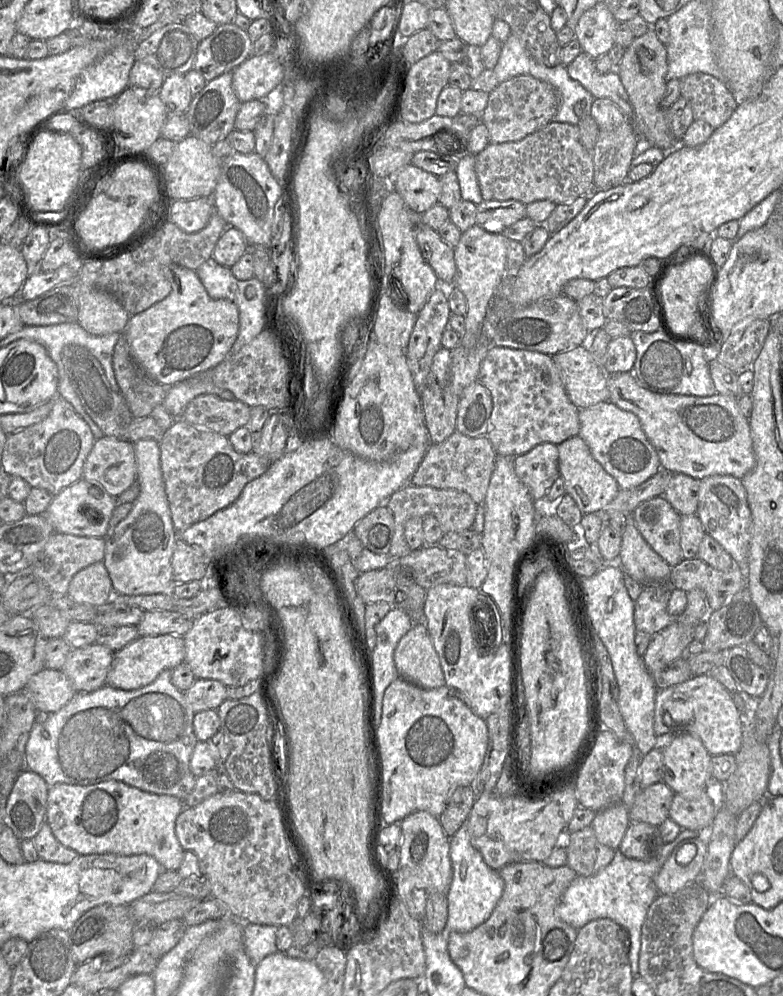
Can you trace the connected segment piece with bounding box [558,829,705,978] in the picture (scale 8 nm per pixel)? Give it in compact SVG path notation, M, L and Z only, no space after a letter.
M682 829L670 843L664 844L660 853L650 861L625 857L619 849L611 863L592 876L576 876L563 893L558 905L558 916L562 921L579 930L589 922L609 918L620 925L629 935L628 958L633 977L639 974L641 930L649 907L659 896L654 879L673 850L687 839L703 836L705 832Z

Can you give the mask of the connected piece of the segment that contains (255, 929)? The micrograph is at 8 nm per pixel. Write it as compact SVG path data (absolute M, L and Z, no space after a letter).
M244 922L244 951L257 966L266 956L277 953L276 932L279 926Z

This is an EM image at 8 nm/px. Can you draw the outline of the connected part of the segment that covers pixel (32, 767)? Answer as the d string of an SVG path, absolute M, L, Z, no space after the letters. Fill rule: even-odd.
M165 669L152 683L136 690L104 685L92 692L76 692L57 712L38 713L26 744L26 769L40 775L49 787L60 783L91 786L116 780L145 792L184 800L197 780L190 770L190 759L198 742L193 726L196 713L184 692L172 684L171 677L172 669Z

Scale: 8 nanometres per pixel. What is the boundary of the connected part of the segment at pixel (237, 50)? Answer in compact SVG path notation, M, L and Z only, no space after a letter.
M234 23L218 25L211 35L200 42L193 68L209 82L225 72L233 71L248 59L253 43L247 30L239 28Z

